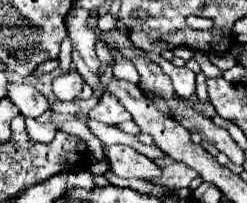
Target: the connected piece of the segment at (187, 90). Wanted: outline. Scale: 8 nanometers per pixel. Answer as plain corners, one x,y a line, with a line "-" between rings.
155,57
155,61
161,65
161,69
165,71
165,75
171,79
173,89
175,89
175,93
179,97
189,99
191,95
195,95
197,83
195,83
195,73
193,71
189,71
187,67
173,67
169,61
165,61
161,57

